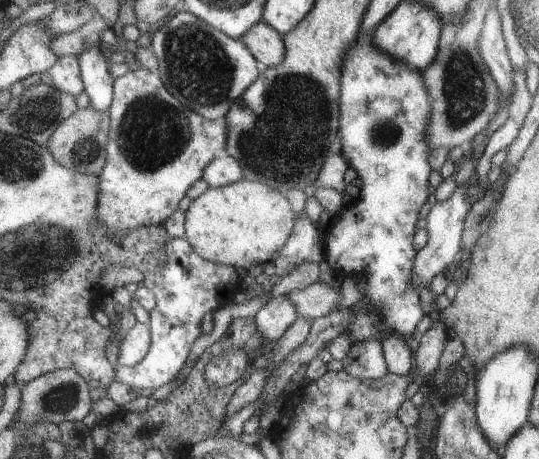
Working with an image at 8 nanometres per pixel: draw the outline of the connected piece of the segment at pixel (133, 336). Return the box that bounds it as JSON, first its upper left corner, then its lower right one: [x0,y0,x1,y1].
[118,324,152,368]

